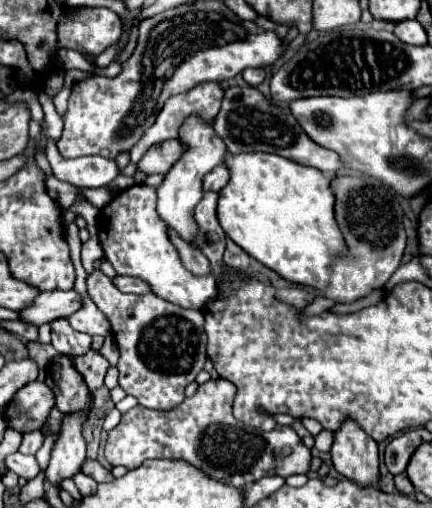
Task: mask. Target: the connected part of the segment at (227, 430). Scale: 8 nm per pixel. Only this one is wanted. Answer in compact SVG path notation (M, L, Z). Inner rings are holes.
M209 379L207 383L199 385L193 397L187 397L173 411L151 411L147 407L137 405L121 417L117 427L109 431L109 437L105 443L105 459L109 461L109 465L123 465L127 469L135 469L147 459L181 459L201 469L207 477L237 489L243 489L245 485L255 483L267 475L289 477L297 473L307 473L311 463L311 451L303 445L299 435L293 431L293 427L277 425L273 431L267 433L267 431L249 427L245 423L235 423L235 417L231 413L233 397L235 397L235 385L231 385L227 379Z

